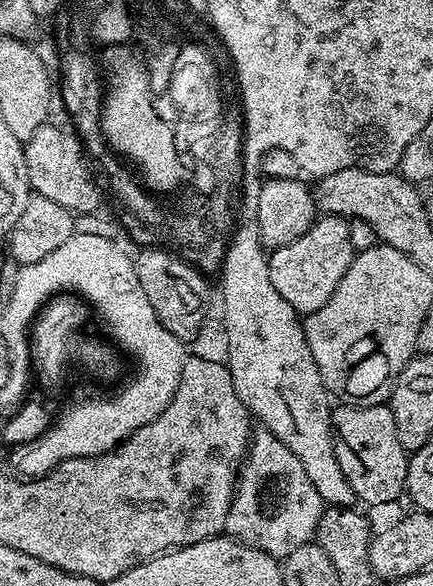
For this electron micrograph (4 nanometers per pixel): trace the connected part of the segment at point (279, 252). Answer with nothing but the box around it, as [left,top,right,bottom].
[267,214,357,317]

